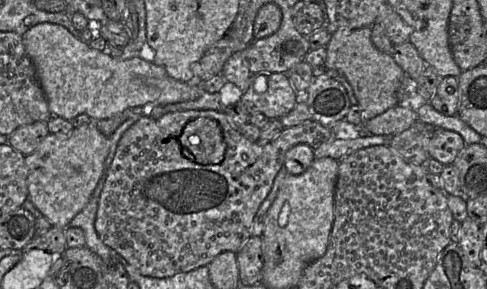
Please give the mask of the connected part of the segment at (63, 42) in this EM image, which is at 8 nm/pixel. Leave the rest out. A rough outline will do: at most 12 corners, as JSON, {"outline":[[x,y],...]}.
{"outline":[[40,23],[22,35],[53,116],[195,100],[149,53],[129,59]]}

